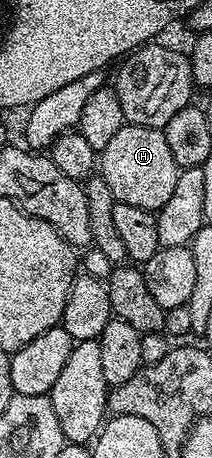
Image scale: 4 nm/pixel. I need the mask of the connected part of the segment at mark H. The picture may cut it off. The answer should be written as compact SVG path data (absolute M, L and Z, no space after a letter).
M126 123L112 137L112 142L100 150L100 174L104 182L108 182L108 190L112 190L115 201L128 206L140 206L140 210L157 213L164 202L168 202L176 187L179 171L161 128Z

